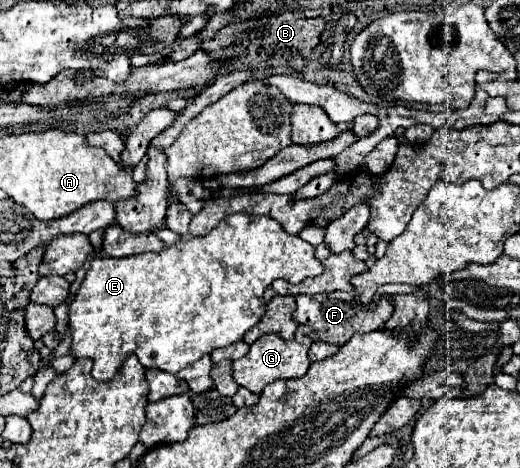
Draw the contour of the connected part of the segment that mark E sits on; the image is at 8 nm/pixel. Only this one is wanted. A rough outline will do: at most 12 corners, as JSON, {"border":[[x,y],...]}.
{"border":[[272,217],[94,257],[72,355],[178,373],[240,341],[274,279],[324,273]]}

